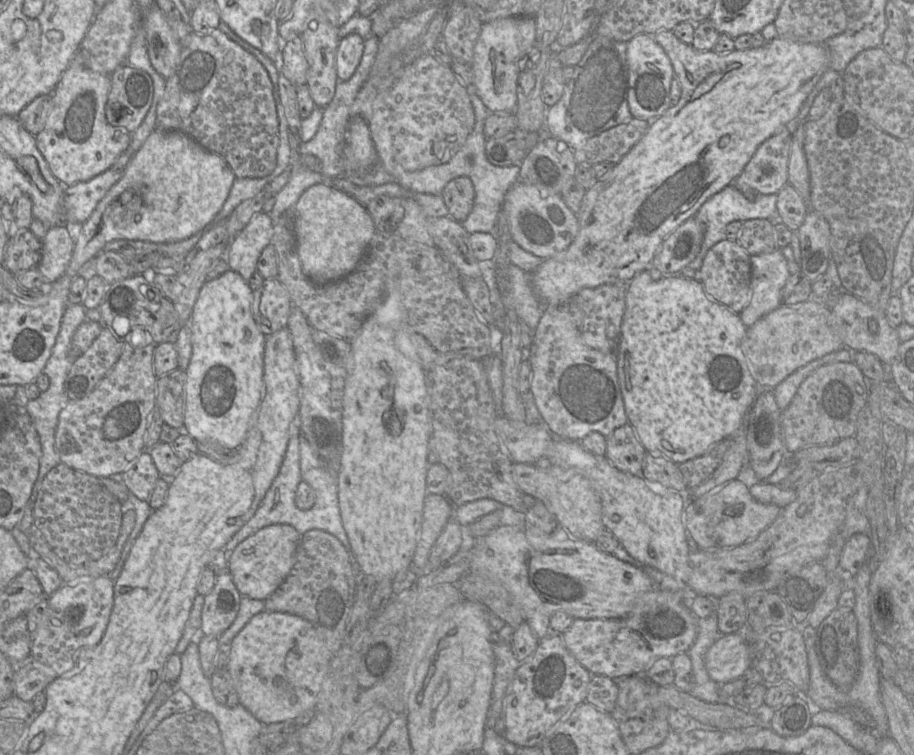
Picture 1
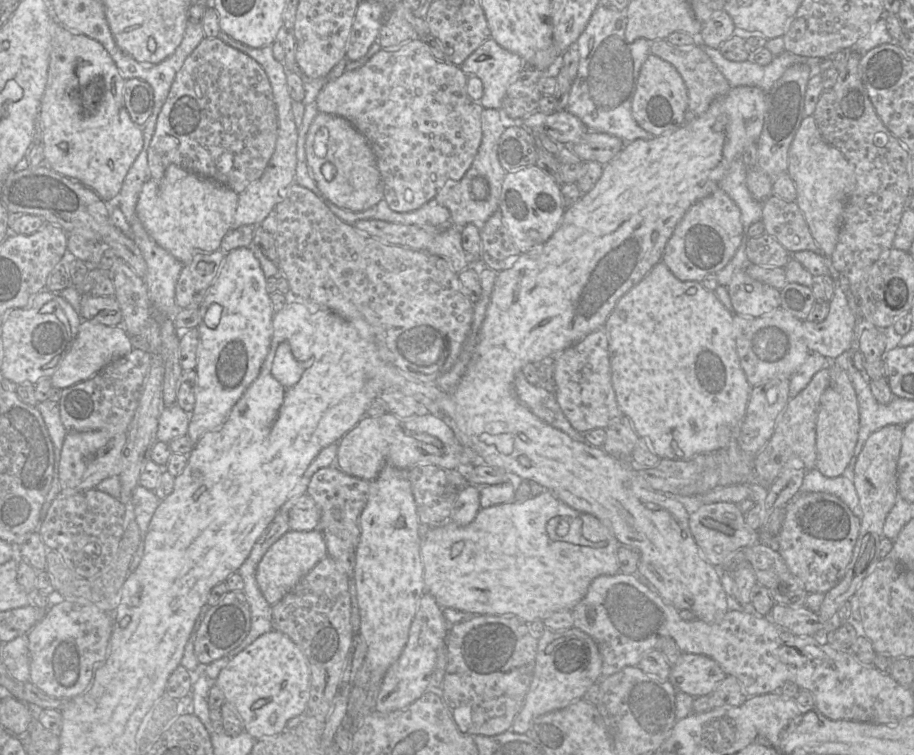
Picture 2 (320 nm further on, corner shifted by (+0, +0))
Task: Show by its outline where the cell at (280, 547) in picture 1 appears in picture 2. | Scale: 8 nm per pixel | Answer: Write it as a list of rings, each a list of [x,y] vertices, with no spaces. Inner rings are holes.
[[[287,531],[265,553],[257,566],[256,580],[270,605],[279,602],[323,558],[328,556],[323,533],[311,531]]]

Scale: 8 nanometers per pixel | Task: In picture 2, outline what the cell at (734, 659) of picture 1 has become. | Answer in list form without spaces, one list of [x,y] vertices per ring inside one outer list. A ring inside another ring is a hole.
[[[682,653],[671,667],[669,681],[677,691],[699,697],[709,696],[726,676],[714,659],[702,654]]]

